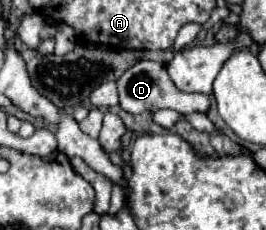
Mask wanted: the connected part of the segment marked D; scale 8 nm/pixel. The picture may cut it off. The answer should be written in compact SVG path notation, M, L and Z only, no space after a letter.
M139 61L131 69L127 69L121 79L117 81L119 89L119 105L127 113L143 113L143 111L157 111L157 109L175 109L181 115L191 115L191 113L207 113L211 109L211 99L209 95L199 95L199 93L185 93L175 87L171 81L167 69L159 61Z

